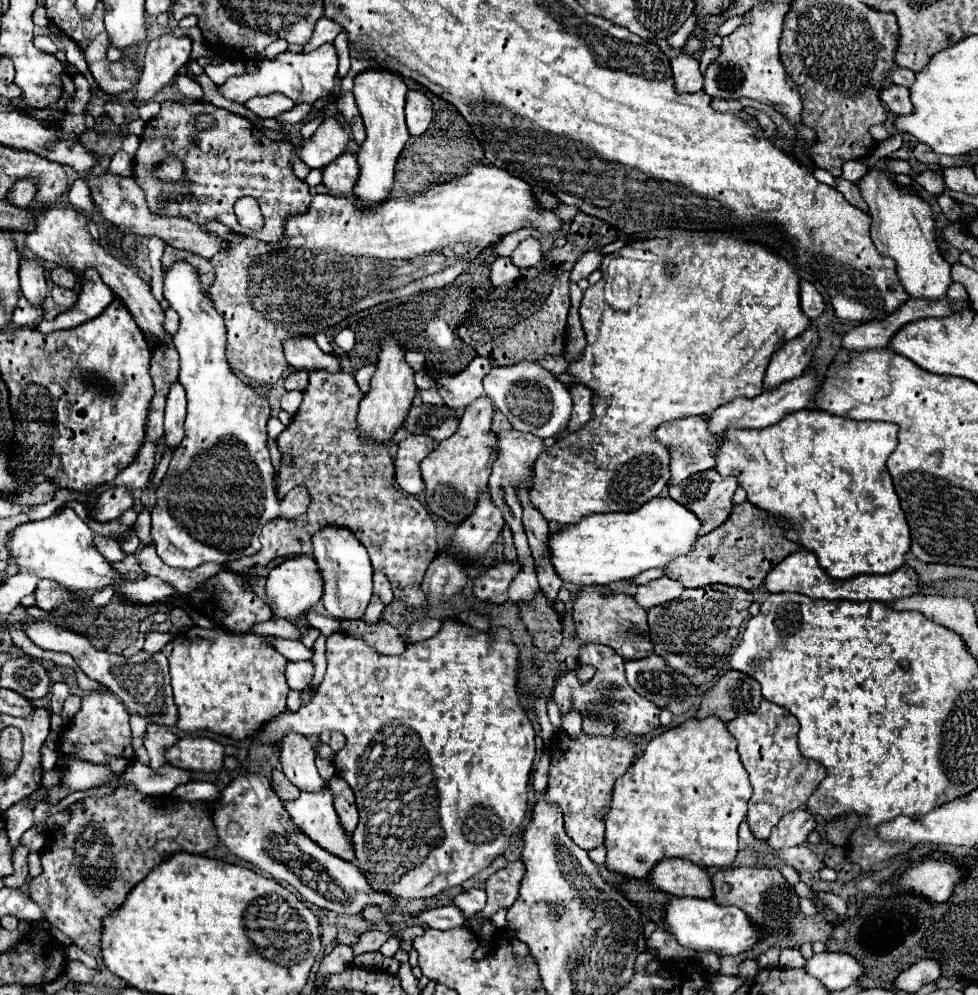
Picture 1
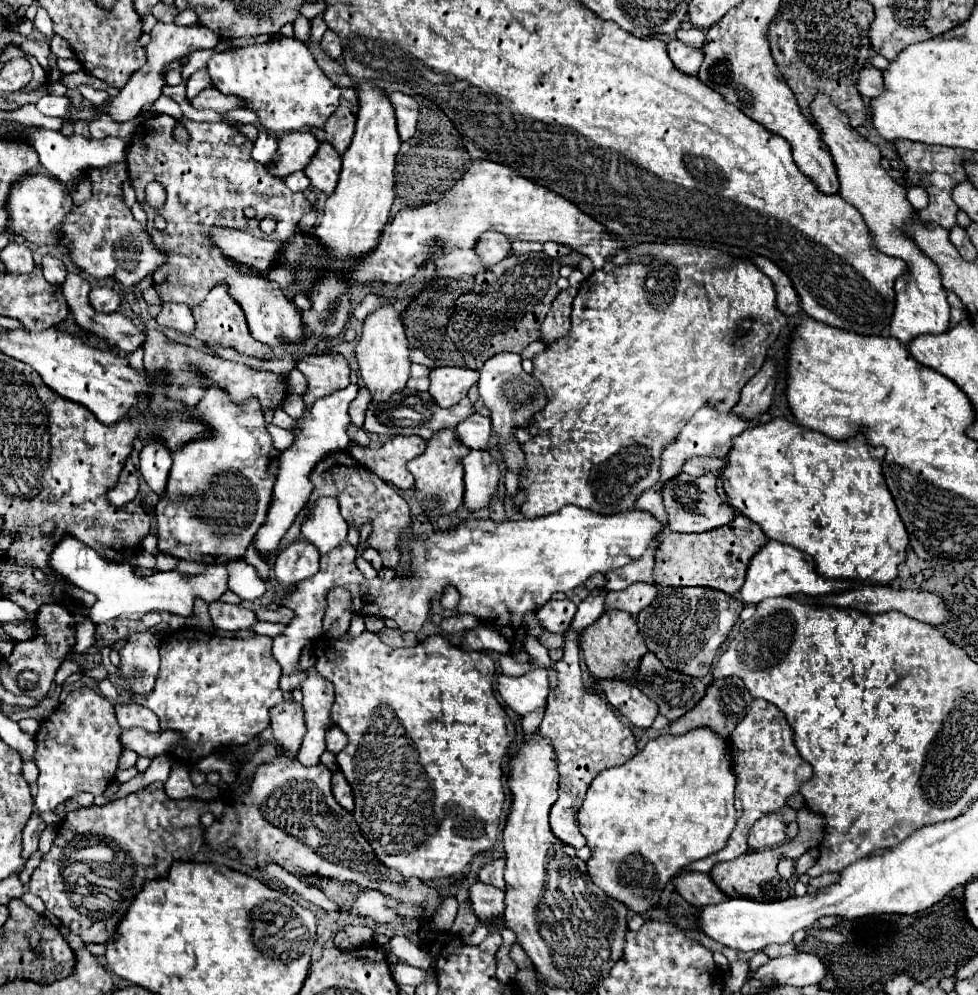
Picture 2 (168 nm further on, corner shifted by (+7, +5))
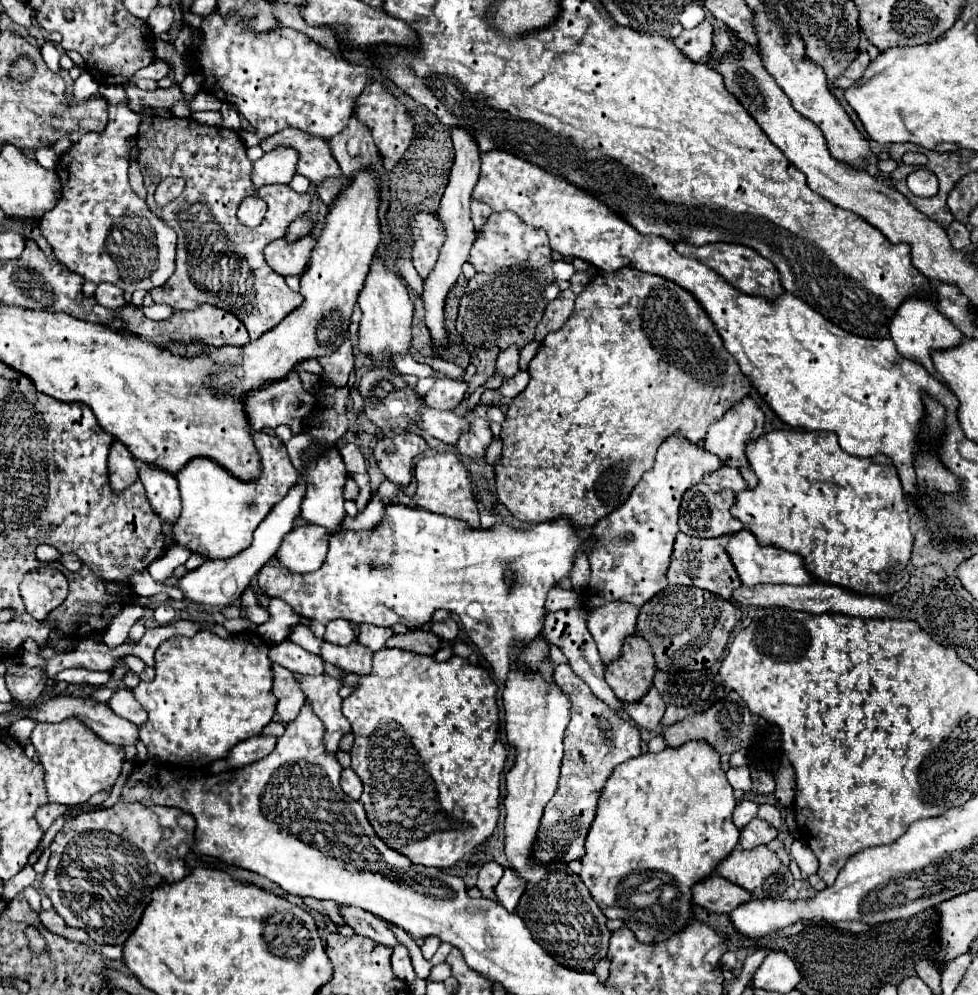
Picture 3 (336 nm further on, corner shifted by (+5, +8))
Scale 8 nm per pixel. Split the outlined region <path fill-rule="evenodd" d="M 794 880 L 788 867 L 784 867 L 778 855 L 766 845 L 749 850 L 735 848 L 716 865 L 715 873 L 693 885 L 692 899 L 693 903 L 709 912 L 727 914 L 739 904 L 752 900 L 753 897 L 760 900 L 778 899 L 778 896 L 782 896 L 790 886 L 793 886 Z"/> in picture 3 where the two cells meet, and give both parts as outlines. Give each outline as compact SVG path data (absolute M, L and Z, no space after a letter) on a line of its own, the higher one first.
M766 845L757 846L757 848L749 850L735 848L733 852L725 856L716 865L715 873L721 876L721 878L732 882L732 884L745 888L752 897L760 900L778 899L778 896L782 896L795 882L795 878L788 867L784 867L780 863L778 855L768 849Z
M713 873L691 889L693 903L709 912L727 914L743 902L752 900L750 892Z

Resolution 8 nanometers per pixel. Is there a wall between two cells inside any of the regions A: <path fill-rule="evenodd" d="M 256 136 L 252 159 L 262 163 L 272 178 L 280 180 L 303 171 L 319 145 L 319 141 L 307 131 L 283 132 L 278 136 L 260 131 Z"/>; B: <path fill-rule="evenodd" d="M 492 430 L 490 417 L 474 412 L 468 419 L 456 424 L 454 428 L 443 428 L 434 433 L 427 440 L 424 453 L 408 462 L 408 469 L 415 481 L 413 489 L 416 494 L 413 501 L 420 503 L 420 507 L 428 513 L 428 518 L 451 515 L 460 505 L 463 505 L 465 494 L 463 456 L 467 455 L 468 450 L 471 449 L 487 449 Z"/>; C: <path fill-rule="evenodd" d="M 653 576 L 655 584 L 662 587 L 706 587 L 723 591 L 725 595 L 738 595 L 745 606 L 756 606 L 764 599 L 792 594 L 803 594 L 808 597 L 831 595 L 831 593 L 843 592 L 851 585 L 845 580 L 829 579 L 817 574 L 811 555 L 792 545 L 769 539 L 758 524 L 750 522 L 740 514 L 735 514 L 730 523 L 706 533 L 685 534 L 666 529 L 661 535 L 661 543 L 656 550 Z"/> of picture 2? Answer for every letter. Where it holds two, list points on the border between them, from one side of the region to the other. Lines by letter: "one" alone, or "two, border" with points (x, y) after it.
A: two, border (278, 136), (274, 156), (268, 164), (264, 165)
B: two, border (453, 428), (452, 436), (468, 449)
C: two, border (769, 539), (754, 553), (747, 564), (744, 580), (738, 594)

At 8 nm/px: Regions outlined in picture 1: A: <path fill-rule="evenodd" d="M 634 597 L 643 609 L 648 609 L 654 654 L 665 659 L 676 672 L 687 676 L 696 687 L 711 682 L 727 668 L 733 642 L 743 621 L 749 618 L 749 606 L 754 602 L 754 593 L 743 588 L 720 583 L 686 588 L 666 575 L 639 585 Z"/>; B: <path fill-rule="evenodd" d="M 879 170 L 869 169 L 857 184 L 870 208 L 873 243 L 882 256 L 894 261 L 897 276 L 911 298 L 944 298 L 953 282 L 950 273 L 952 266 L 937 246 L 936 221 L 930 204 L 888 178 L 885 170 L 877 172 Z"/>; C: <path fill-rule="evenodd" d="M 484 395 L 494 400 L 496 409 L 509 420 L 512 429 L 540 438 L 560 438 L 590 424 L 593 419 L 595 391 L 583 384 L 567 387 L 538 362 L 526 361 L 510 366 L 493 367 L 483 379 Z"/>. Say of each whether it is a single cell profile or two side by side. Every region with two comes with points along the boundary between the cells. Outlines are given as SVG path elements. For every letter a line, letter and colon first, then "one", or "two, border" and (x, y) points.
A: two, border (686, 588), (679, 597), (665, 603), (658, 603), (648, 609)
B: one
C: two, border (569, 387), (568, 390), (572, 402), (572, 410), (567, 425), (569, 431)

